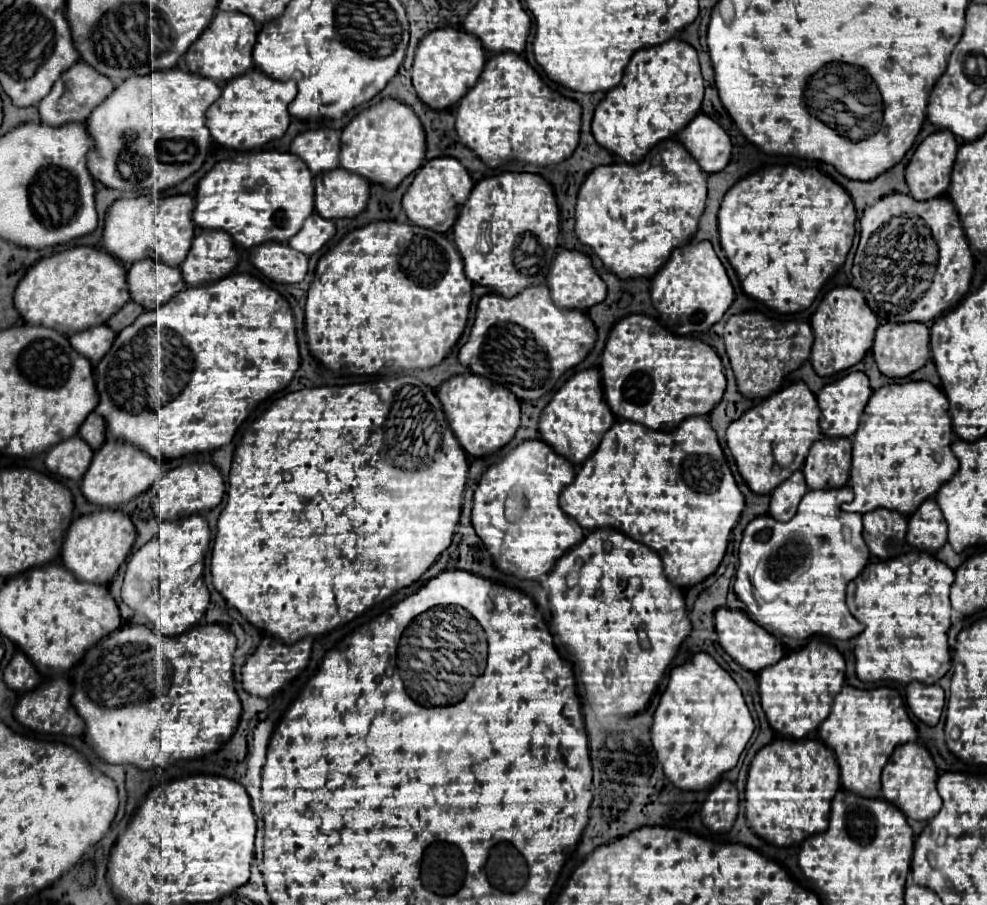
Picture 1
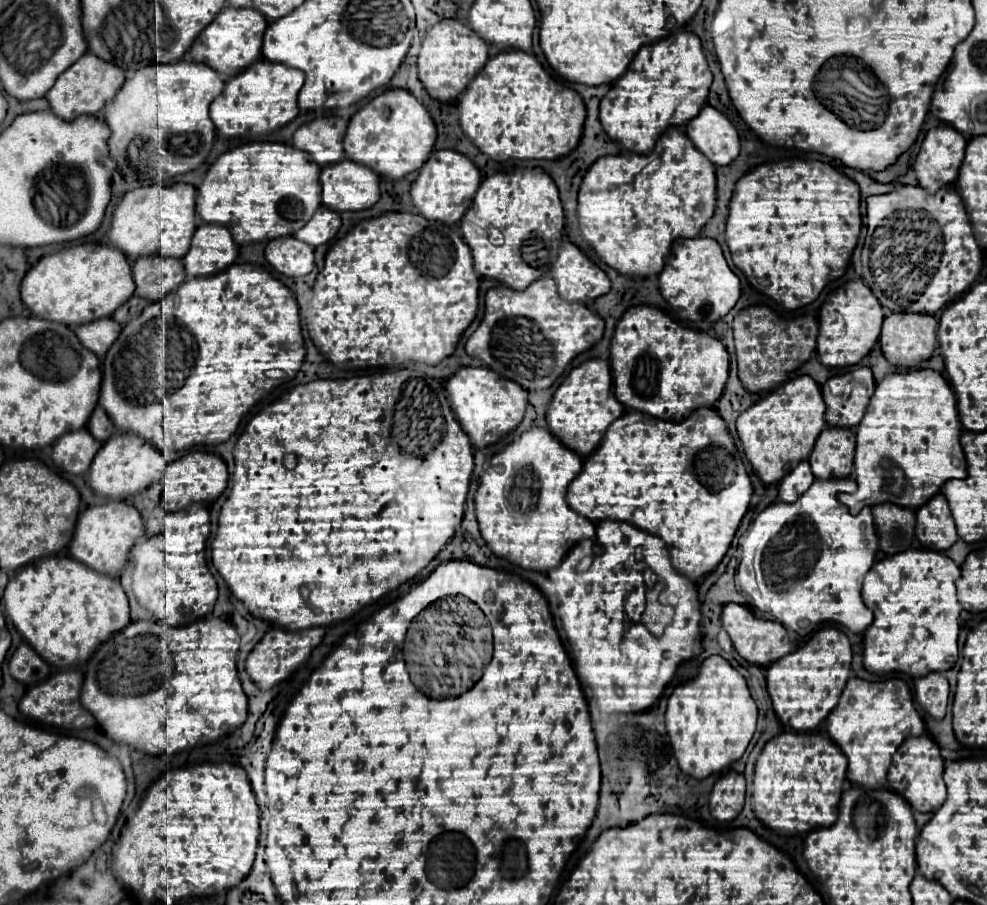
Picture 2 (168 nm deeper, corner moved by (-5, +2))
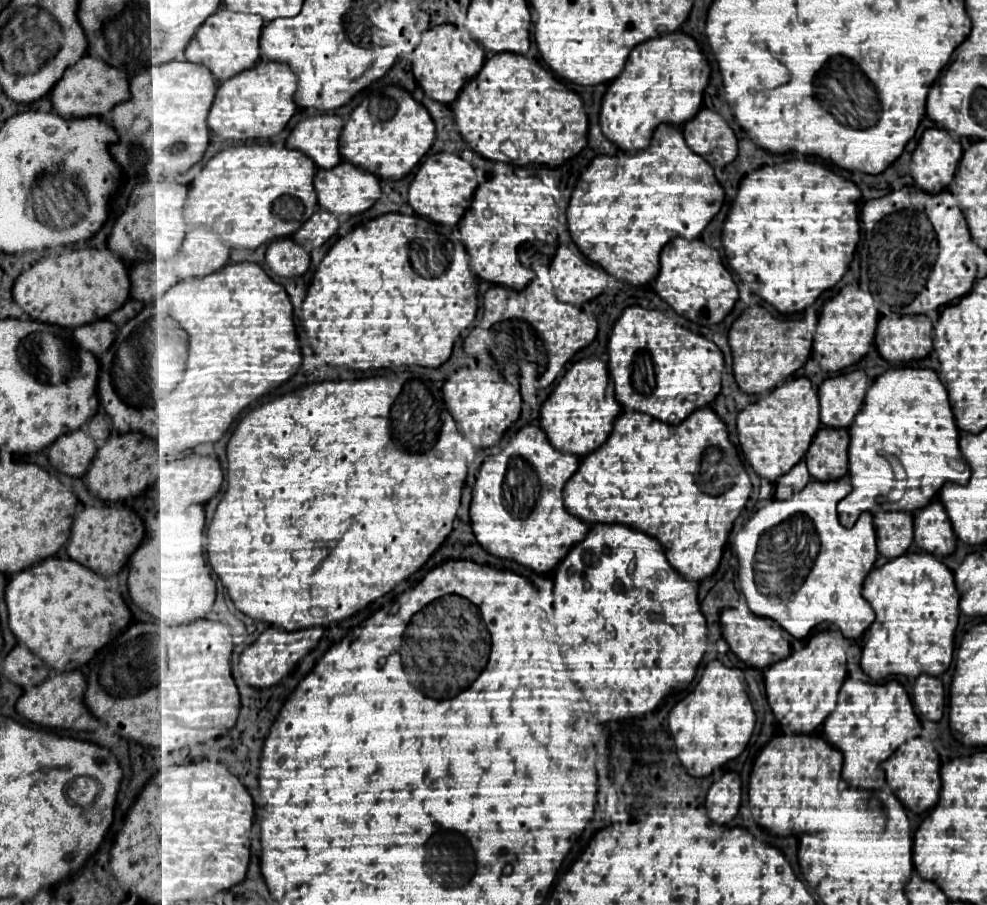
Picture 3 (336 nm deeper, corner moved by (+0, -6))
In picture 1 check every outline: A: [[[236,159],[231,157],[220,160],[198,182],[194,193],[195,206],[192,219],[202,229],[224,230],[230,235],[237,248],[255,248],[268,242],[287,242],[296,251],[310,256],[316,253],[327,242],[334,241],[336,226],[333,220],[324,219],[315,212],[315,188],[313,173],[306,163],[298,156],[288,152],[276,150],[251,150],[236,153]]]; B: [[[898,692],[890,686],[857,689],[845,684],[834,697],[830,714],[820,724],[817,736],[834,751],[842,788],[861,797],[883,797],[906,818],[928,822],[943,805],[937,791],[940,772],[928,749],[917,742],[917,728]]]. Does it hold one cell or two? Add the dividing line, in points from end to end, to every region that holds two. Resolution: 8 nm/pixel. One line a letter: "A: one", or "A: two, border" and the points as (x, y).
A: two, border (314, 212), (300, 227), (286, 241)
B: two, border (916, 742), (903, 742), (893, 749), (881, 770), (880, 796)

